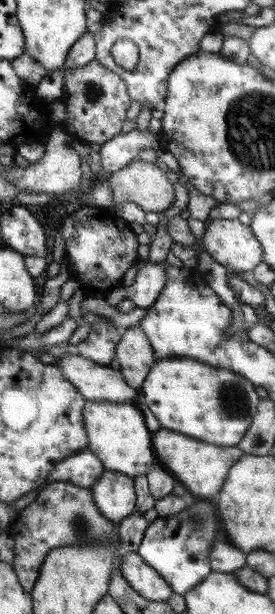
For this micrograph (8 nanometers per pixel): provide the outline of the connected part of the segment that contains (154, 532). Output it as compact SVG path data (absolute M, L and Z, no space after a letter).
M195 501L195 505L186 506L176 515L155 518L144 531L137 555L141 556L149 567L169 584L173 594L183 595L193 587L200 585L212 573L209 554L212 553L213 537L217 533L217 515L215 507L207 501Z

